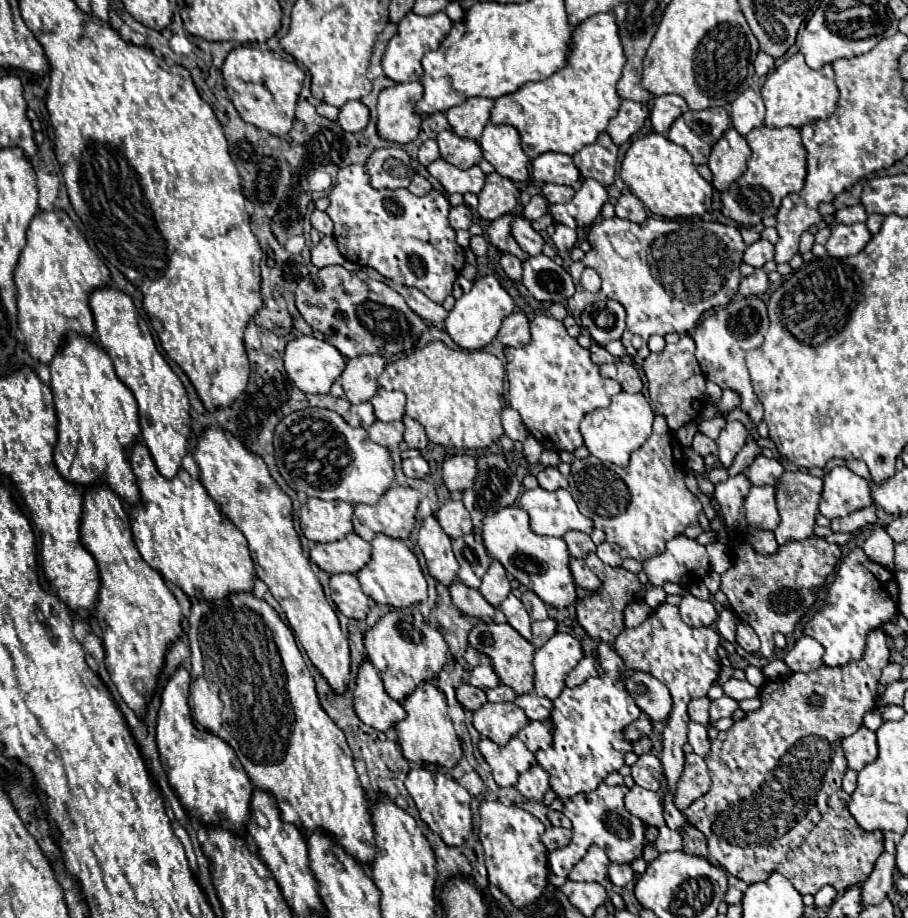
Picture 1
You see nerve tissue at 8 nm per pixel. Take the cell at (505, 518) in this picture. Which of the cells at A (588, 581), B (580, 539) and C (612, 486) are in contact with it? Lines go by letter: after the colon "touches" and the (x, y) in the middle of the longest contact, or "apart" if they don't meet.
A: touches (571, 574)
B: touches (567, 547)
C: apart

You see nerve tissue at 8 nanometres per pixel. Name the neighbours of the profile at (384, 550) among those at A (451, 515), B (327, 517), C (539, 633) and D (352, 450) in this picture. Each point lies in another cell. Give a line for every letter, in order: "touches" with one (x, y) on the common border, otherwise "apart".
A: apart
B: apart
C: apart
D: apart

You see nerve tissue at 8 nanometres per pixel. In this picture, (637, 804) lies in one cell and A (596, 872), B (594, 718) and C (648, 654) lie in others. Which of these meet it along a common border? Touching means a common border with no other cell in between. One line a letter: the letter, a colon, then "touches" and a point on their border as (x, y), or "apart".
A: apart
B: apart
C: touches (663, 812)

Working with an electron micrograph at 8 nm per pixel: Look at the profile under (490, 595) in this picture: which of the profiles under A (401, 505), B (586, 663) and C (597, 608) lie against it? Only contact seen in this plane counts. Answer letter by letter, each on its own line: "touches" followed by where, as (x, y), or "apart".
A: apart
B: apart
C: apart

